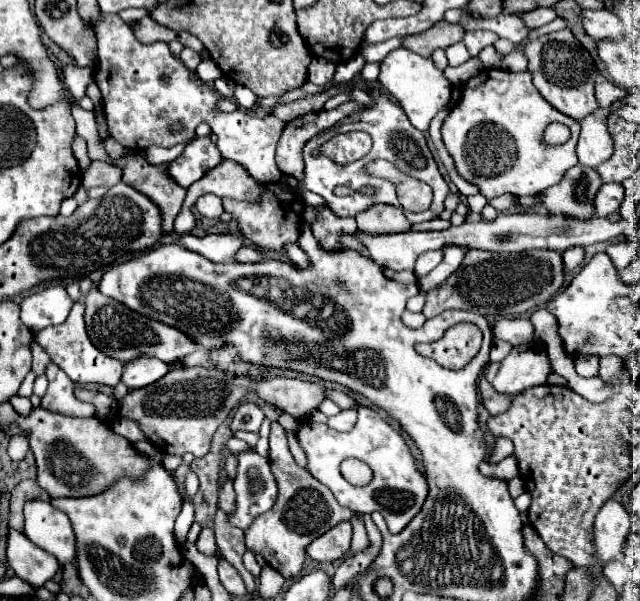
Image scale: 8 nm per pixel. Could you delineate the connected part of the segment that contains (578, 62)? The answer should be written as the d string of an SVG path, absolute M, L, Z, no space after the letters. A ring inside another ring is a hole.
M569 29L543 35L525 45L525 55L529 59L529 71L533 75L533 85L545 97L545 101L575 121L595 113L599 103L595 99L595 77L597 67L587 53L587 49L573 37ZM565 31L565 33L563 33Z

